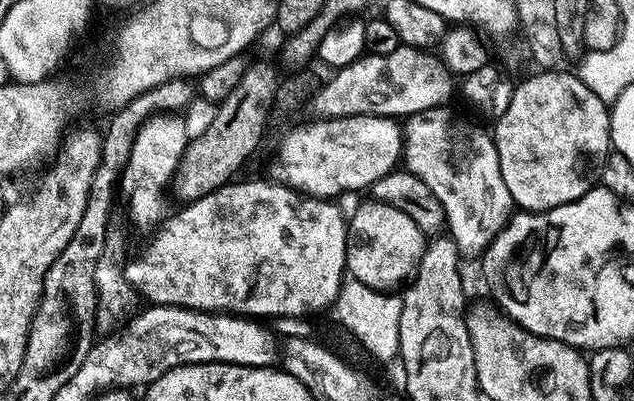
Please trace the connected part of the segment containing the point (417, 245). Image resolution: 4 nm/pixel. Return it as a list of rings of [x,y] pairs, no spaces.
[[[374,199],[366,200],[349,217],[351,238],[347,242],[346,272],[371,289],[398,290],[414,278],[419,261],[423,258],[425,234],[417,227],[417,223],[413,223],[413,219],[409,219],[409,215],[405,215],[405,211]]]

